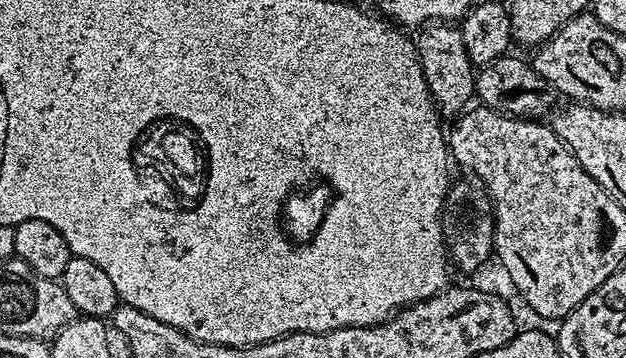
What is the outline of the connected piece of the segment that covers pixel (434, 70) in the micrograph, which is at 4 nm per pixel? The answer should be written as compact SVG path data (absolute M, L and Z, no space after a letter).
M431 22L419 34L419 40L417 36L419 70L429 86L429 94L439 110L440 117L458 117L472 103L475 96L477 71L476 65L471 63L469 54L465 50L462 27L451 22Z

